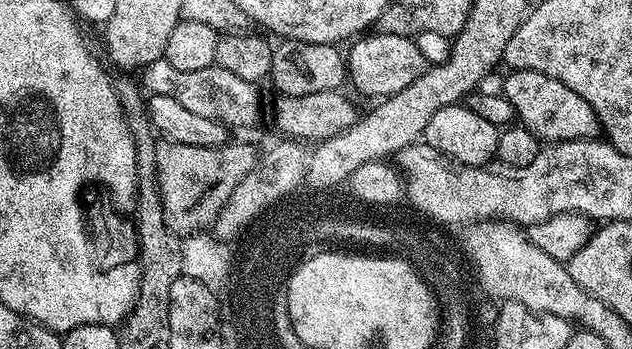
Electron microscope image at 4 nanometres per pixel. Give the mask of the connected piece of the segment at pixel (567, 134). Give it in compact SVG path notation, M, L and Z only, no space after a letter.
M510 70L502 80L502 95L508 104L512 104L517 121L543 143L575 142L581 138L594 140L599 137L598 117L596 112L592 112L592 104L576 96L572 88L564 88L560 80L544 76L544 72Z

